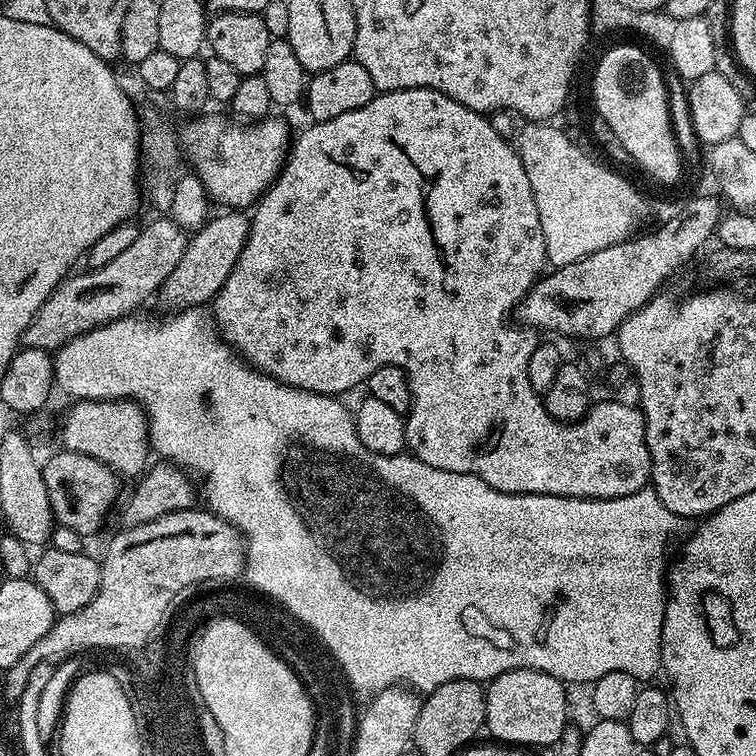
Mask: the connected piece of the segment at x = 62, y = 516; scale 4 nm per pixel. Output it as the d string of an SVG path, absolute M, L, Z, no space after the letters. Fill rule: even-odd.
M56 450L48 461L43 461L40 474L46 484L55 523L74 530L81 538L88 538L91 532L103 526L108 511L117 507L122 495L122 480L115 470L86 454Z

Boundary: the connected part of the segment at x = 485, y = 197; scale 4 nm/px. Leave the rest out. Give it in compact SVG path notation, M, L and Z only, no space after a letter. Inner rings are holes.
M432 88L381 92L366 102L366 106L350 110L350 114L338 114L338 118L309 125L297 140L295 137L276 181L251 209L246 246L238 262L234 262L234 270L230 270L226 286L222 286L216 299L211 301L211 315L225 341L260 372L266 372L292 388L321 392L323 396L339 397L344 394L340 392L350 391L356 380L367 381L368 376L384 364L398 366L408 376L412 391L412 408L404 421L407 451L426 462L426 466L450 470L454 474L480 476L482 482L494 486L494 490L499 492L515 496L546 494L609 500L649 487L652 459L646 446L644 414L635 403L619 404L616 400L604 400L601 404L593 403L584 419L565 422L549 416L543 399L534 386L530 386L528 358L536 348L538 336L533 329L512 319L516 305L545 271L548 247L538 218L538 206L534 202L534 190L530 190L530 178L526 178L526 166L522 166L520 153L510 143L509 137L494 130L485 113L470 110Z

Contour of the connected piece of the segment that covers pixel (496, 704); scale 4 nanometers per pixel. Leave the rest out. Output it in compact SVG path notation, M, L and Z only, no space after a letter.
M529 668L495 676L484 694L486 732L492 735L489 737L493 741L508 746L556 744L563 738L564 727L568 724L568 692L558 678Z

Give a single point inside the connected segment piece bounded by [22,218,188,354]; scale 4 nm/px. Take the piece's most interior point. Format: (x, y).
(79, 304)

